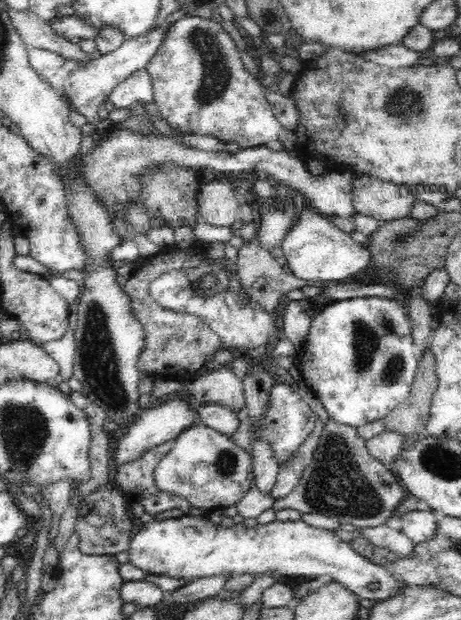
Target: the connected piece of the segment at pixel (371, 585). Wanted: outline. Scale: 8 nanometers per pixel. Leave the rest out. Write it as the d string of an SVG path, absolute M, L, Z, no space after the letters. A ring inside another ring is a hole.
M184 514L178 518L154 520L140 526L129 543L128 561L148 575L166 575L174 579L194 581L212 575L260 575L271 573L278 581L293 588L305 581L330 575L361 599L376 602L390 600L408 589L387 566L376 565L368 557L356 553L334 530L306 524L303 520L274 520L247 527L243 522L231 527L215 525L207 516Z

